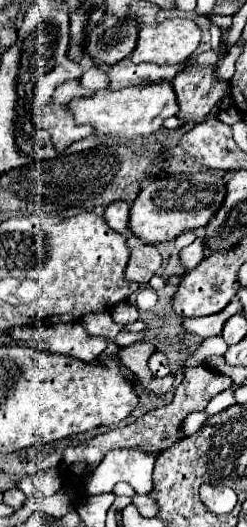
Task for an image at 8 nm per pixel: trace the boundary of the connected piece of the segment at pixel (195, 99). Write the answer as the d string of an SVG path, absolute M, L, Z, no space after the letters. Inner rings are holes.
M193 63L193 67L185 67L171 85L181 107L177 119L181 119L183 125L201 123L215 103L230 90L229 83L213 79L213 67L201 67L197 63Z

